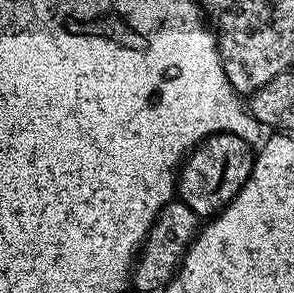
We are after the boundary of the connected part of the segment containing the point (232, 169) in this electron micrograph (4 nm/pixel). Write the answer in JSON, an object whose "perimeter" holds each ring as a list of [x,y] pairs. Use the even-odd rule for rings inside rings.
{"perimeter":[[[219,133],[204,139],[199,146],[189,152],[182,162],[177,176],[176,194],[180,202],[191,205],[198,217],[212,217],[220,213],[243,189],[253,168],[254,148],[249,148],[250,140],[236,133]]]}

